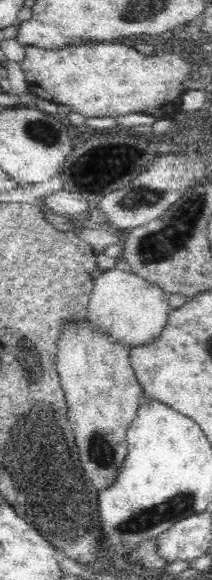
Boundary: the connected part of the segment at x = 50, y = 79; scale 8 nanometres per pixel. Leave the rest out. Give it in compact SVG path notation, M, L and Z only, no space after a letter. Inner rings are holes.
M120 40L112 42L91 42L81 46L68 46L58 51L48 51L40 49L39 47L25 46L26 61L23 61L21 67L26 77L27 89L37 98L53 102L57 105L69 106L70 111L79 113L79 115L83 115L83 117L115 117L116 115L125 115L126 113L145 113L152 115L156 120L170 118L177 111L181 110L182 97L187 90L183 87L183 83L191 79L191 65L189 65L187 61L183 61L183 59L181 59L179 55L175 55L175 53L159 52L157 55L141 55L141 53L137 53L137 49L143 49L143 51L145 51L147 47L131 48Z

